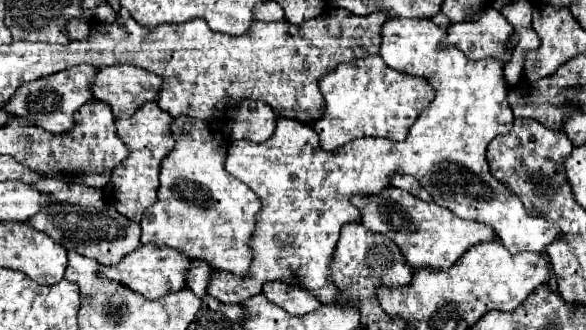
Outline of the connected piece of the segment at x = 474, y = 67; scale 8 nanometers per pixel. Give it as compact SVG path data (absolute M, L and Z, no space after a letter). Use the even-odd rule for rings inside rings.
M396 16L382 30L382 46L380 46L382 60L394 70L400 70L412 76L426 76L428 82L436 90L434 102L420 114L418 122L414 122L404 142L392 142L392 140L382 140L382 138L358 138L354 142L348 142L340 150L326 152L320 148L318 134L314 132L310 124L300 124L300 122L290 122L288 118L280 118L274 136L266 140L264 144L254 146L242 140L230 144L226 170L256 192L256 196L262 202L262 208L256 216L254 234L250 236L252 264L250 264L248 274L236 276L230 272L212 270L210 282L206 286L206 294L210 294L212 298L224 304L242 304L244 300L260 294L264 282L280 280L280 282L288 282L288 284L292 282L310 290L316 298L320 298L322 304L358 308L350 300L342 298L338 288L326 278L326 272L330 268L330 258L334 254L342 224L358 220L358 210L350 204L350 196L358 192L362 194L382 192L384 188L390 186L392 174L414 176L420 182L420 186L428 190L428 194L438 206L452 210L456 216L464 220L474 220L474 222L492 226L496 236L512 254L524 252L524 250L542 252L550 242L558 238L560 234L558 226L554 226L552 222L544 218L528 216L520 198L514 192L510 192L506 186L502 186L502 182L498 182L488 172L486 148L490 140L500 134L510 132L514 124L514 114L506 102L506 84L502 76L502 64L494 58L486 58L482 62L470 62L456 48L438 50L438 44L442 42L444 36L446 36L446 30L434 26L430 20L424 20L424 18L414 20L414 18Z

